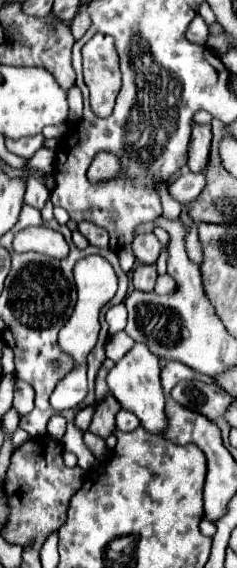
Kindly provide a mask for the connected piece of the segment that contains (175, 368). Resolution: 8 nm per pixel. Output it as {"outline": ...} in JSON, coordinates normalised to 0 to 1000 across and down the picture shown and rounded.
{"outline":[[[709,636],[679,651],[675,658],[692,695],[713,697],[717,688],[755,671],[772,667],[810,669],[819,665],[873,676],[907,674],[907,667],[895,662],[827,660],[823,655],[793,644],[759,637]]]}

